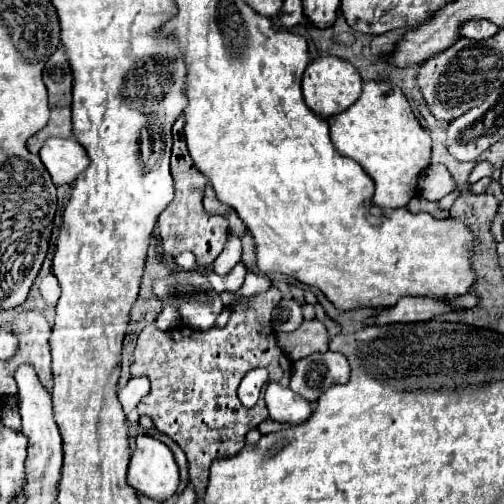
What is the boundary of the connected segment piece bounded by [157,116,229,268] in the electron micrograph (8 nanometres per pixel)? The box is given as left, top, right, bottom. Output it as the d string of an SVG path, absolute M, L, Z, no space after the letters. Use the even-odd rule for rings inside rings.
M183 116L177 118L173 124L173 154L171 154L171 174L175 180L175 198L173 202L161 212L159 216L159 234L161 246L165 254L181 254L185 250L193 252L199 266L211 266L213 260L221 254L223 244L227 240L227 218L225 216L211 216L203 210L203 192L207 186L207 178L195 170L193 160L187 152L185 138L183 138ZM175 236L181 236L181 242L175 242Z

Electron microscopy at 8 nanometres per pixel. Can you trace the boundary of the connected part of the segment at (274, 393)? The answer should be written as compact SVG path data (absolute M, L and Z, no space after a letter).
M269 384L265 390L265 402L269 416L281 424L303 424L311 416L311 404L305 398L299 398L291 388L279 384Z

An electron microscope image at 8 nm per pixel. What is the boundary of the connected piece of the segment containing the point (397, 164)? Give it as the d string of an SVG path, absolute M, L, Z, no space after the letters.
M365 82L363 94L359 100L343 110L341 114L335 114L327 118L329 130L331 130L331 142L335 148L343 154L353 158L361 168L373 178L375 182L375 194L373 204L379 208L403 208L407 202L417 194L417 178L419 174L429 166L431 158L431 138L429 134L419 126L419 120L415 118L407 98L401 94L399 86L389 82Z

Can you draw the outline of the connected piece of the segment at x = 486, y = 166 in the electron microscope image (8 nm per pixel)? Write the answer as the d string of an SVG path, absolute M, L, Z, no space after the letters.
M479 162L479 164L473 168L473 172L471 172L471 184L475 184L475 182L477 182L479 178L483 178L483 176L491 176L493 170L495 170L495 166L493 166L491 162Z

